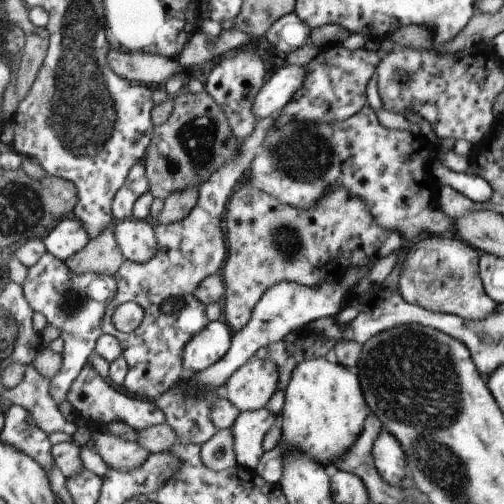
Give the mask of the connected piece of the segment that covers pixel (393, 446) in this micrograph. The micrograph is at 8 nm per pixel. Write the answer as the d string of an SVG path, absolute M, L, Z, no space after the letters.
M383 432L377 436L377 440L373 442L373 466L377 470L377 474L381 476L381 480L387 486L399 486L403 476L405 476L405 452L401 450L401 444L395 440L393 434Z

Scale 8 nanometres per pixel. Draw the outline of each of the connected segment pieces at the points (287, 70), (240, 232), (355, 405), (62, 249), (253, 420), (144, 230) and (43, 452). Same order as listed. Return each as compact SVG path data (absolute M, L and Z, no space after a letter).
M287 64L285 68L277 70L271 78L267 78L253 102L253 114L257 116L257 120L281 112L281 108L291 100L291 96L303 86L305 76L305 66Z
M239 184L223 214L223 234L227 260L221 276L225 284L221 306L231 334L241 332L249 324L255 304L271 286L281 282L307 284L307 288L319 288L325 282L339 284L353 268L369 270L377 260L385 260L405 246L397 232L379 228L367 206L345 188L333 190L311 210L297 210L281 204L267 192Z
M329 356L305 358L293 368L285 388L285 404L281 410L283 434L279 442L293 450L305 450L309 458L331 468L329 462L333 458L339 460L339 456L353 446L369 414L371 410L365 404L355 374L341 364L335 364Z
M65 218L53 228L53 232L49 232L49 236L43 238L43 244L47 254L53 254L65 262L69 256L75 256L89 244L89 234L77 218Z
M267 408L255 410L255 412L239 412L235 418L235 424L229 428L233 436L233 452L237 466L255 470L259 464L259 458L263 456L261 450L261 438L273 424L273 414L269 414Z
M121 220L113 226L115 242L123 254L123 260L145 264L155 252L155 232L151 220Z
M11 406L5 412L5 426L1 430L1 436L5 442L31 456L37 464L41 464L41 468L47 474L55 468L47 434L35 424L29 412L23 410L21 406Z

